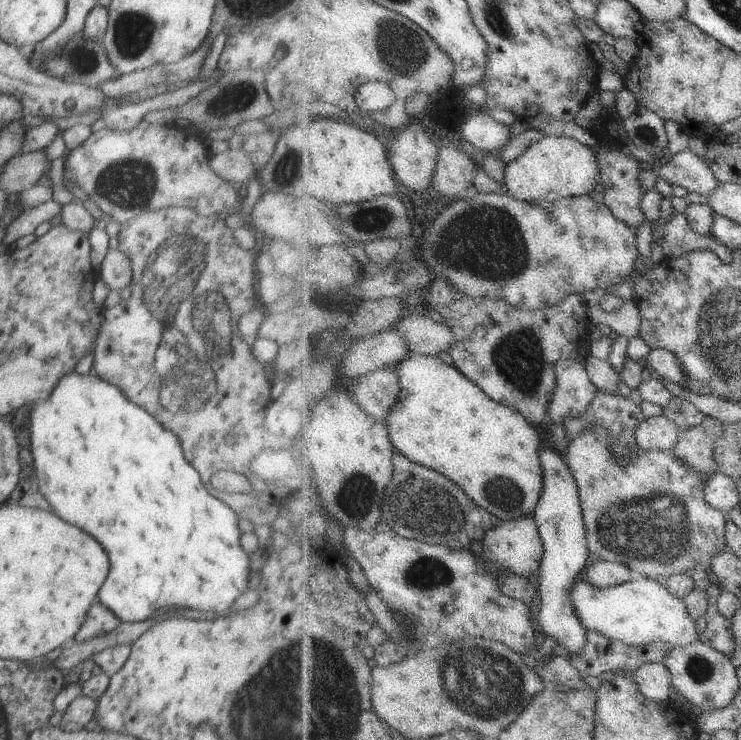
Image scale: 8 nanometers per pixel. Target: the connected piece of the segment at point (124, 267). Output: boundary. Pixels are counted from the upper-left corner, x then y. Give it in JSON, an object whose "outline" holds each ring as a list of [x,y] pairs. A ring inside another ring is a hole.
{"outline":[[[108,250],[106,258],[98,271],[98,278],[101,278],[111,290],[130,288],[132,282],[132,266],[126,254],[119,250]]]}

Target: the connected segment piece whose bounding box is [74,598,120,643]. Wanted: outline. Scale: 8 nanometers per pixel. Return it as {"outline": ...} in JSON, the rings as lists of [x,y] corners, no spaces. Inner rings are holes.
{"outline":[[[96,598],[92,606],[90,606],[84,623],[75,635],[74,640],[78,643],[90,641],[95,637],[112,631],[119,623],[120,620]]]}

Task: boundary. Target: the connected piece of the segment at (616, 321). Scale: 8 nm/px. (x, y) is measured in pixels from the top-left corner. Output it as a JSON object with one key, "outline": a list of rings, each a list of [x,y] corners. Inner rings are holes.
{"outline":[[[635,300],[628,301],[624,308],[616,313],[608,313],[601,306],[592,306],[588,310],[588,316],[592,318],[594,327],[604,324],[629,339],[640,336],[642,331],[642,312]]]}

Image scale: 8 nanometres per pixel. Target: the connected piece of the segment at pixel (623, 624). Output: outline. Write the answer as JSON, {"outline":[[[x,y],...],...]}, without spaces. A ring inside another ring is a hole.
{"outline":[[[581,575],[572,588],[572,600],[578,610],[576,614],[580,616],[580,620],[587,630],[598,630],[598,632],[602,630],[604,636],[610,636],[610,638],[626,642],[626,644],[645,646],[666,643],[675,647],[686,647],[701,640],[704,622],[699,622],[688,612],[685,599],[676,598],[666,585],[659,584],[655,579],[637,577],[632,582],[618,587],[598,588],[584,575]]]}

